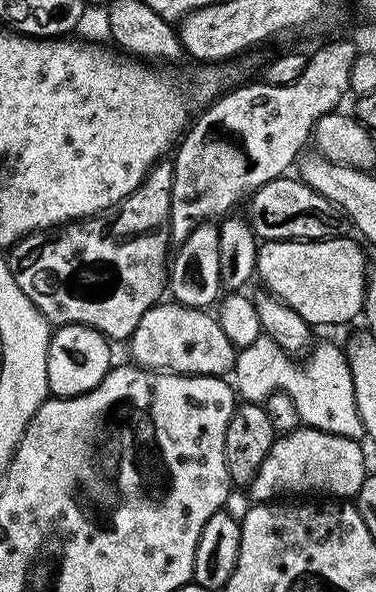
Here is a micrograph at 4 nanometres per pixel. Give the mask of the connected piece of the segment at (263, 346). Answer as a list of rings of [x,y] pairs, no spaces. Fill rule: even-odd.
[[[266,335],[247,347],[240,348],[233,368],[233,383],[238,396],[244,402],[262,404],[278,391],[286,391],[287,396],[297,405],[300,420],[306,426],[330,434],[352,434],[353,392],[351,390],[351,367],[347,363],[344,348],[335,343],[316,342],[306,356],[303,371],[294,367],[283,349]]]

